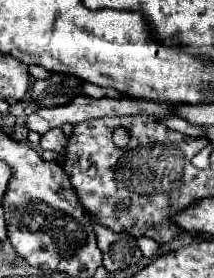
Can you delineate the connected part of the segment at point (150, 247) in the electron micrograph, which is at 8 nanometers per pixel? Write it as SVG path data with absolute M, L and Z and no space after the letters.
M140 237L140 239L138 239L138 247L142 249L142 255L144 255L146 259L154 259L154 257L160 255L160 245L158 245L156 241L148 239L148 237Z

